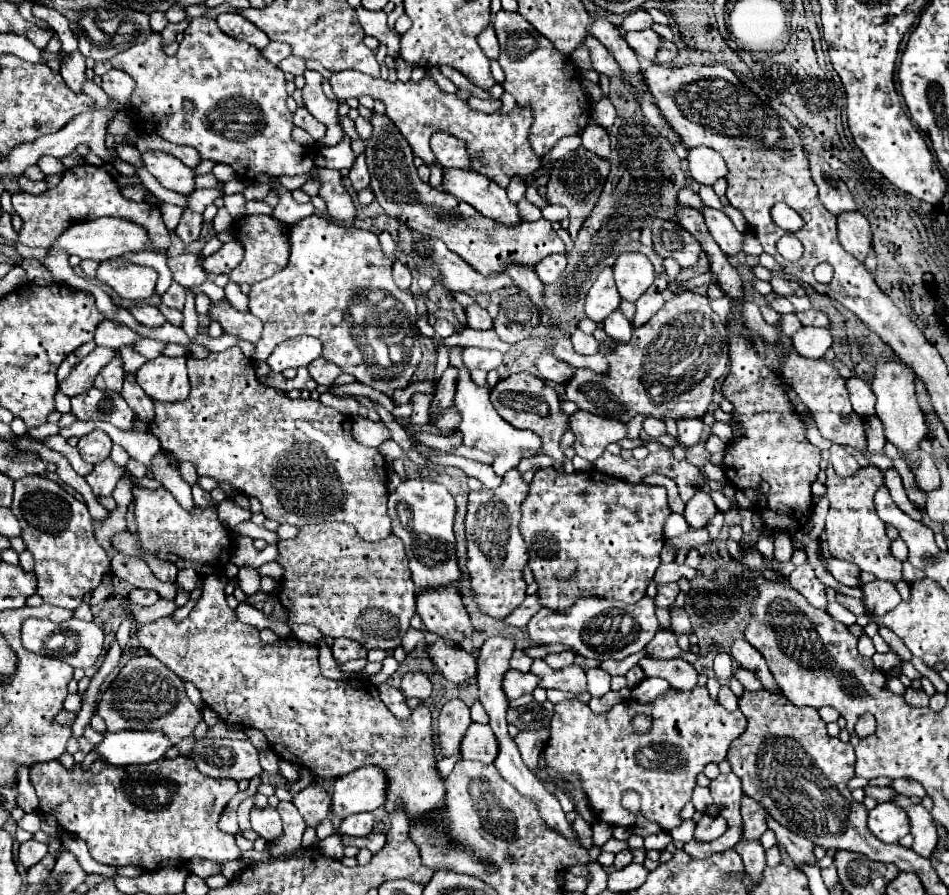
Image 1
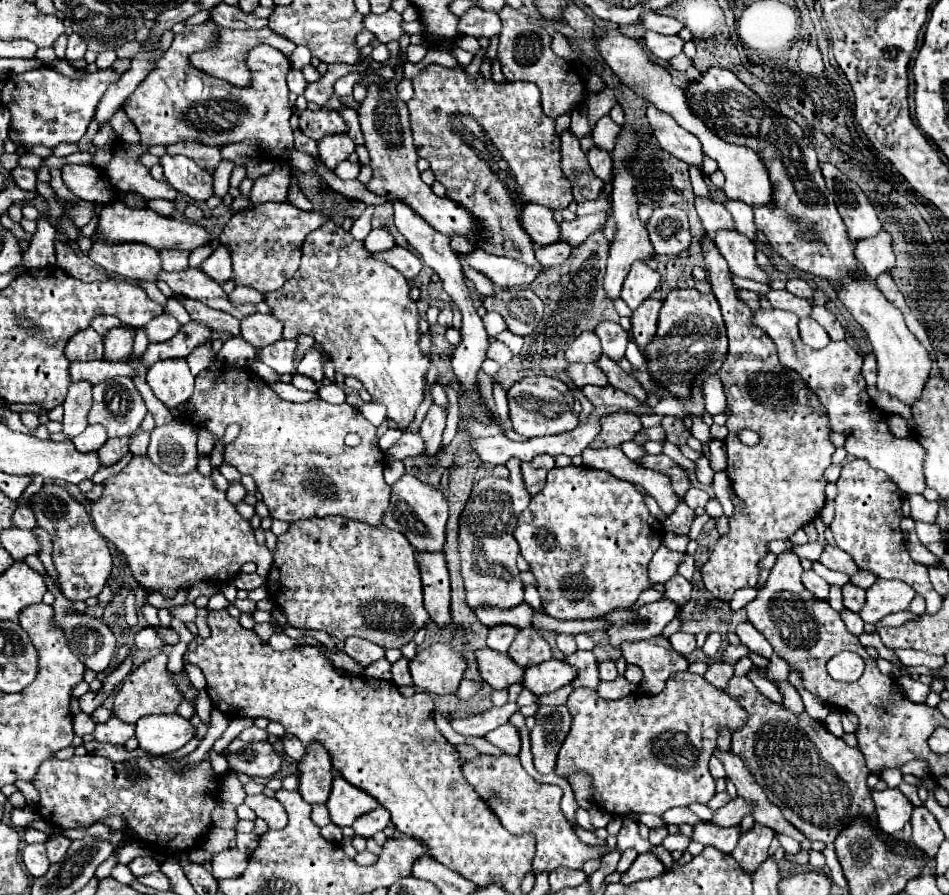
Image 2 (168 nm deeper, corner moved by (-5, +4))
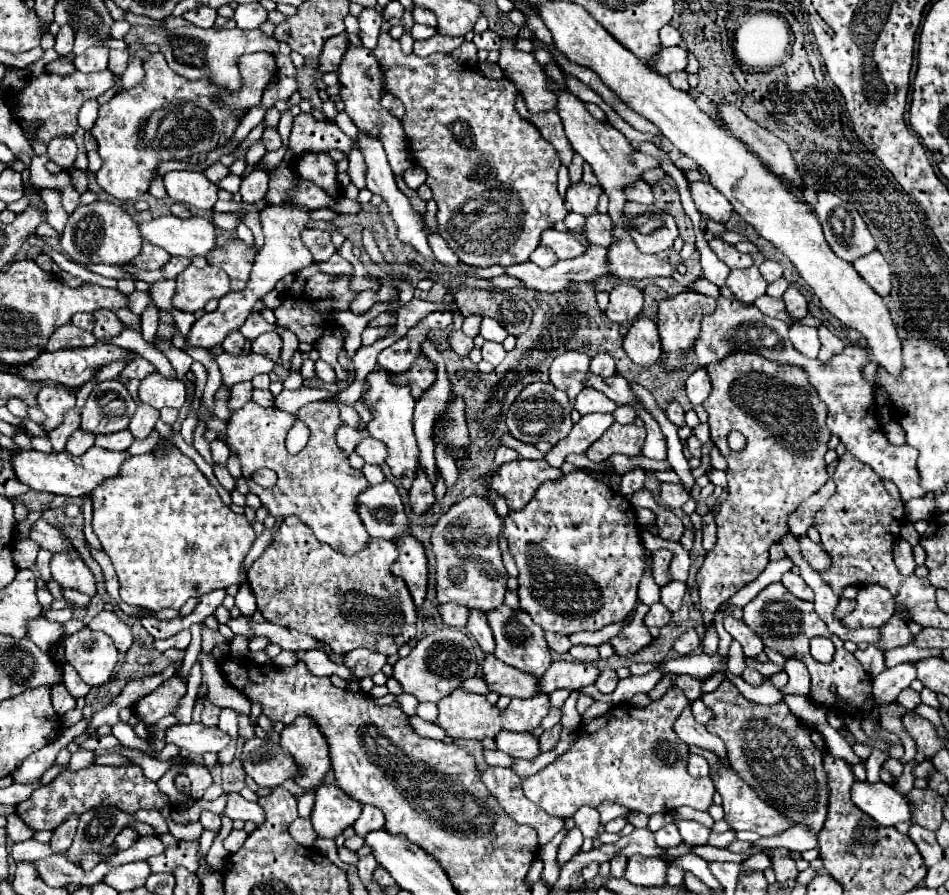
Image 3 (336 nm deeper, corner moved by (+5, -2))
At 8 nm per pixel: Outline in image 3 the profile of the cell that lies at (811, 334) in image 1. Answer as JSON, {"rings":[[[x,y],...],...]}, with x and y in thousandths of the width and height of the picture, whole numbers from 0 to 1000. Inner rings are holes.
{"rings":[[[835,363],[832,365],[832,381],[835,385],[845,392],[849,399],[858,401],[864,392],[864,381],[862,381],[862,372],[858,365],[849,365],[849,363]]]}

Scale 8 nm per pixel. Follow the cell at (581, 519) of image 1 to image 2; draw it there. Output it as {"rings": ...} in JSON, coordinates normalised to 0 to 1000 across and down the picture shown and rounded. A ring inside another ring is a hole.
{"rings":[[[599,520],[599,522],[584,522],[584,524],[580,524],[573,546],[546,575],[542,600],[544,600],[546,609],[548,609],[550,622],[556,627],[558,638],[565,645],[573,685],[577,685],[580,689],[588,689],[588,692],[626,692],[626,689],[639,687],[639,685],[643,685],[643,683],[647,683],[651,678],[666,678],[670,674],[672,665],[685,656],[685,649],[683,649],[683,629],[685,629],[689,616],[695,611],[695,607],[700,602],[700,591],[698,591],[698,584],[691,578],[685,575],[685,571],[679,564],[679,555],[670,549],[670,544],[666,540],[662,540],[658,535],[651,535],[651,533],[647,533],[641,526],[630,526],[630,524],[622,524],[622,522]]]}

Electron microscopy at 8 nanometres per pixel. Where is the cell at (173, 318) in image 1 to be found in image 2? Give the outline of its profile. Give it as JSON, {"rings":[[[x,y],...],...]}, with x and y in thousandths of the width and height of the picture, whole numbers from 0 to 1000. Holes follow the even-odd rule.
{"rings":[[[145,314],[145,318],[154,325],[154,330],[160,334],[160,336],[164,336],[164,339],[169,339],[169,341],[173,341],[175,336],[177,336],[177,332],[175,330],[171,330],[171,325],[164,321],[164,316],[154,316],[154,314]]]}

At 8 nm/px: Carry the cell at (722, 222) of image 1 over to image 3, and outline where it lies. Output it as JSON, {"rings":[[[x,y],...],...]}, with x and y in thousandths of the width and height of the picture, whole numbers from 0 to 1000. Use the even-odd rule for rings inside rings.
{"rings":[[[790,298],[790,301],[771,301],[765,321],[776,330],[778,336],[782,336],[784,341],[792,341],[797,332],[807,327],[809,316],[801,307],[799,298]]]}

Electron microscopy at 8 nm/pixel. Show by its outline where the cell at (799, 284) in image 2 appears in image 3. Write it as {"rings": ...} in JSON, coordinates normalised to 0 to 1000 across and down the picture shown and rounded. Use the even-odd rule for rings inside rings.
{"rings":[[[830,321],[828,327],[824,330],[824,334],[826,334],[826,339],[828,339],[828,345],[830,345],[839,356],[843,356],[843,354],[847,354],[847,352],[851,350],[849,334],[847,334],[847,330],[845,330],[839,321]]]}

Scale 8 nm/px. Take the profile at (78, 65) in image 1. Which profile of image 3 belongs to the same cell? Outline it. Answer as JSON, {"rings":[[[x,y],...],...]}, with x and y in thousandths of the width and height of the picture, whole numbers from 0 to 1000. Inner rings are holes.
{"rings":[[[63,30],[63,37],[59,39],[59,50],[57,55],[61,57],[61,61],[72,61],[76,57],[78,50],[78,32],[76,30]]]}

